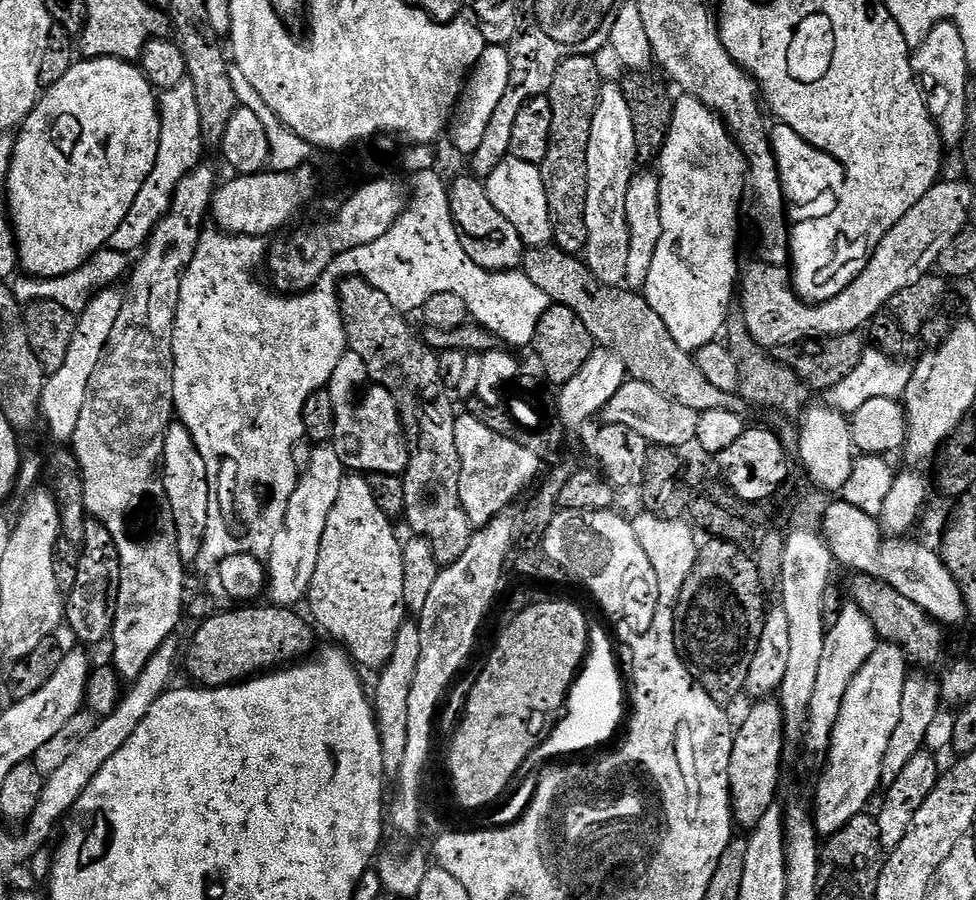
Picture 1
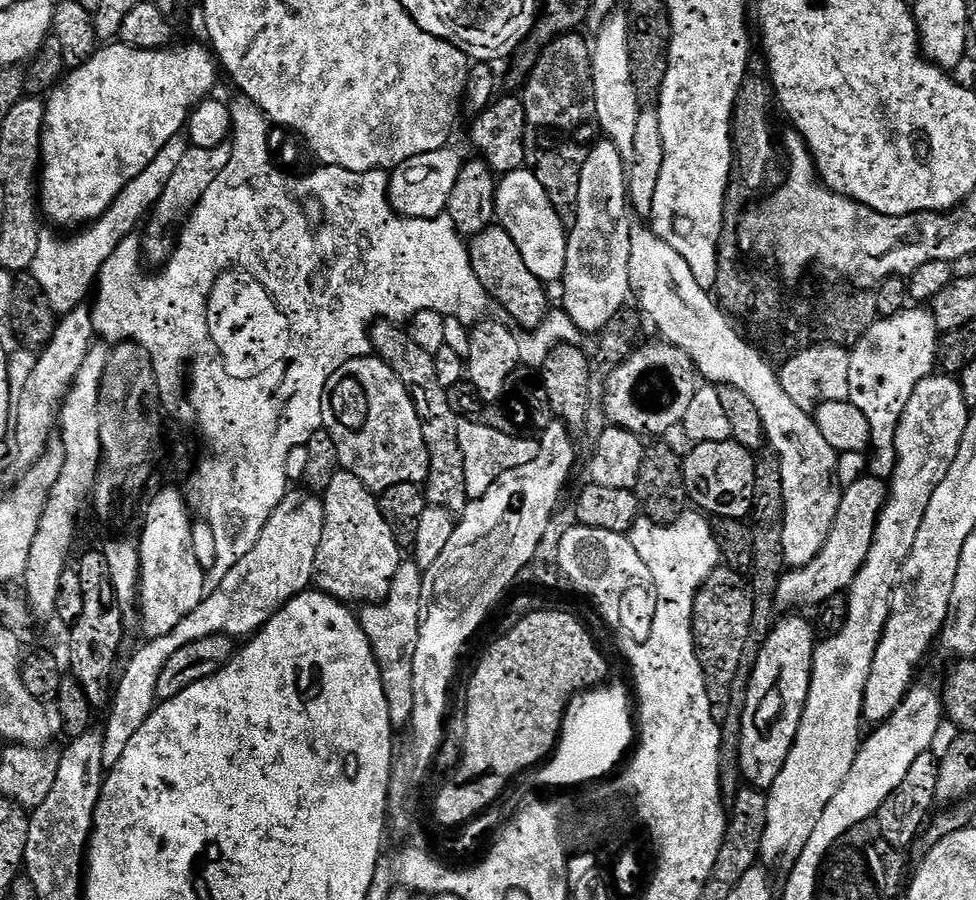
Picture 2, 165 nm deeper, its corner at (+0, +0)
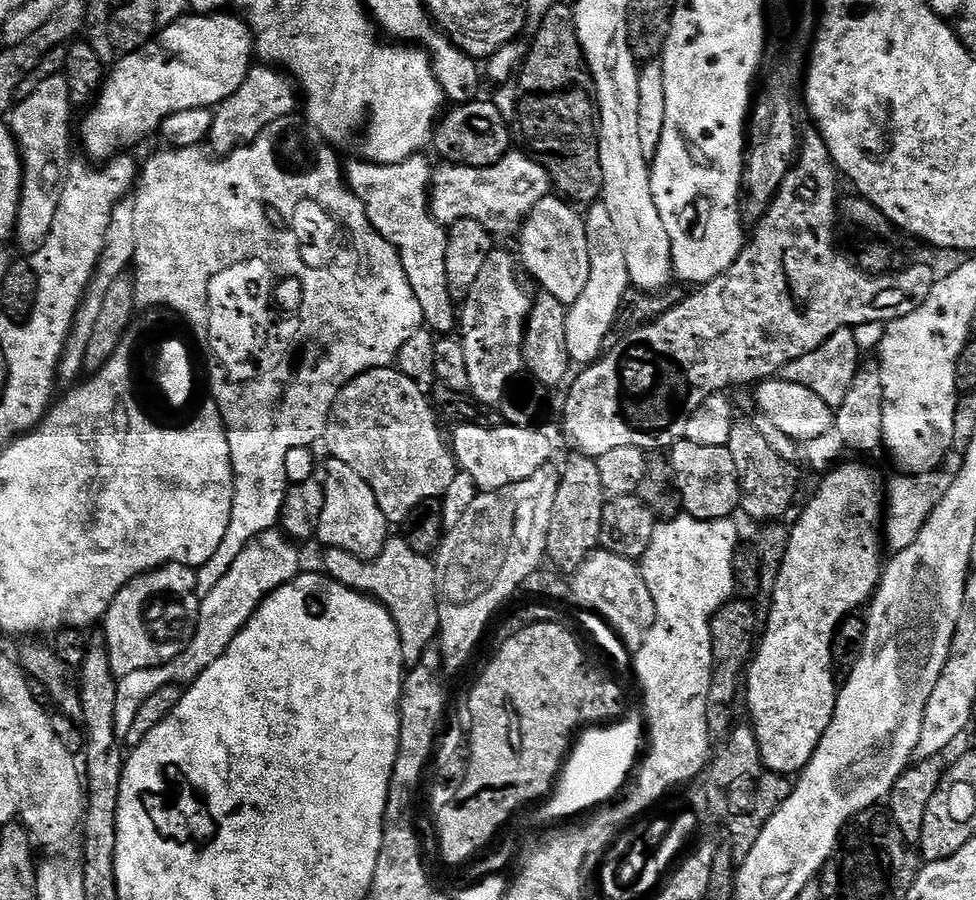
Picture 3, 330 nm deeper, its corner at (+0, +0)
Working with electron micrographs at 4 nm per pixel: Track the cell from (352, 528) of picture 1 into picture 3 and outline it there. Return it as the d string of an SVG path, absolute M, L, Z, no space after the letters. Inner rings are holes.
M329 459L328 477L323 477L322 483L326 494L326 506L322 506L322 518L318 522L318 530L315 539L321 540L324 548L337 548L349 552L350 555L358 557L360 560L372 560L384 549L384 544L390 539L390 525L382 514L382 506L378 506L378 498L374 498L374 490L362 482L362 478L346 462L338 462Z

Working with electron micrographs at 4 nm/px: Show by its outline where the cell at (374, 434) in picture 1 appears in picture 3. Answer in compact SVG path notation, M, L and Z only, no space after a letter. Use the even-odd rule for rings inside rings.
M395 366L372 368L354 377L334 398L324 431L323 443L328 444L327 455L338 462L346 462L346 466L356 471L362 482L374 490L374 498L378 498L378 506L382 506L382 514L392 526L403 525L422 502L440 500L458 471L449 441L445 433L444 436L440 433L436 412L420 387L417 381L402 374Z

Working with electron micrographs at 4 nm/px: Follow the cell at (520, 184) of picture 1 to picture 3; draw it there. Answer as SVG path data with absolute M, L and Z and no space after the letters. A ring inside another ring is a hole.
M546 195L542 198L542 202L538 202L538 206L534 206L534 210L530 210L530 214L524 219L524 227L520 229L518 239L520 239L521 260L519 263L522 268L522 263L524 263L525 270L540 283L539 287L543 291L554 294L554 298L558 298L558 302L571 306L578 298L578 294L582 294L582 290L586 288L586 278L590 276L590 260L583 215L569 201L559 195Z

